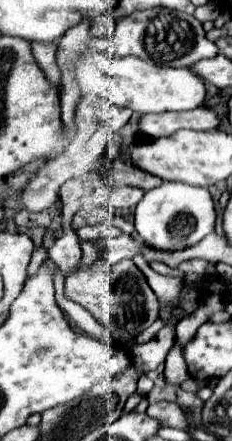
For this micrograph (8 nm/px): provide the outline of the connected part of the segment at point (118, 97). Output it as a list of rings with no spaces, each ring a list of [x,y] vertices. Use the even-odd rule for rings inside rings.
[[[89,52],[75,60],[77,80],[83,92],[99,94],[117,106],[131,108],[135,112],[169,112],[169,110],[193,110],[205,100],[205,82],[189,68],[163,68],[151,62],[143,62],[135,56],[105,58],[103,54]]]

